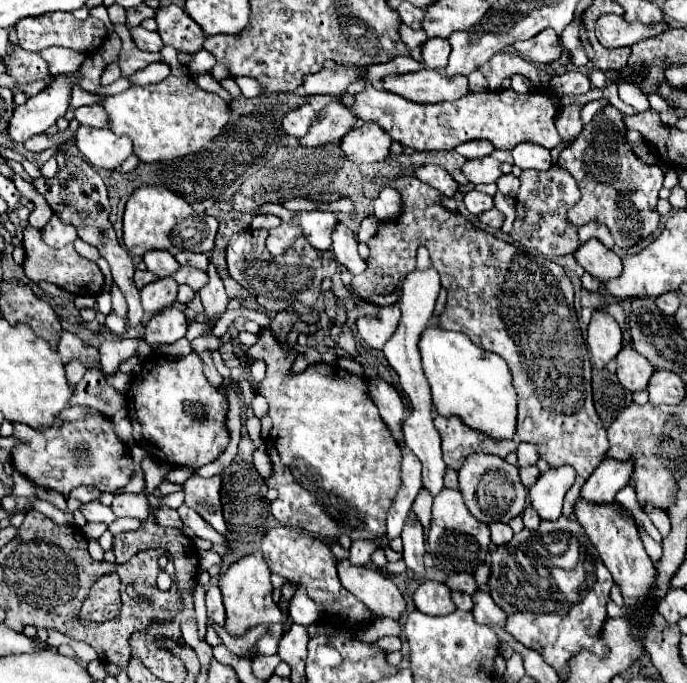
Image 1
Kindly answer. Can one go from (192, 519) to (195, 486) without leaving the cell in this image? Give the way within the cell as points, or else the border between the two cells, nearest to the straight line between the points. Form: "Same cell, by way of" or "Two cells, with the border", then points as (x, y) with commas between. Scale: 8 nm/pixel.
Two cells, with the border (184, 504), (195, 509), (206, 523), (209, 523), (220, 535), (225, 536)

